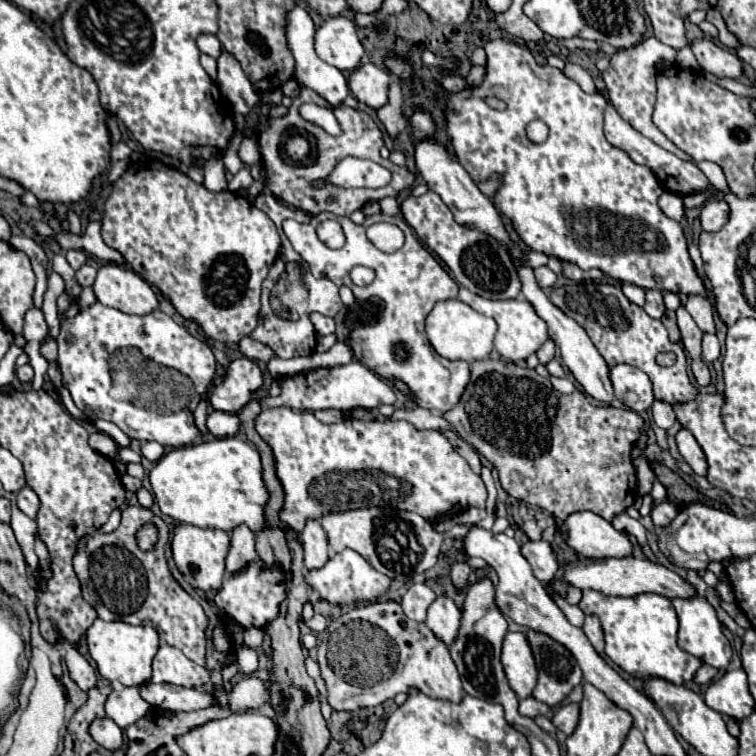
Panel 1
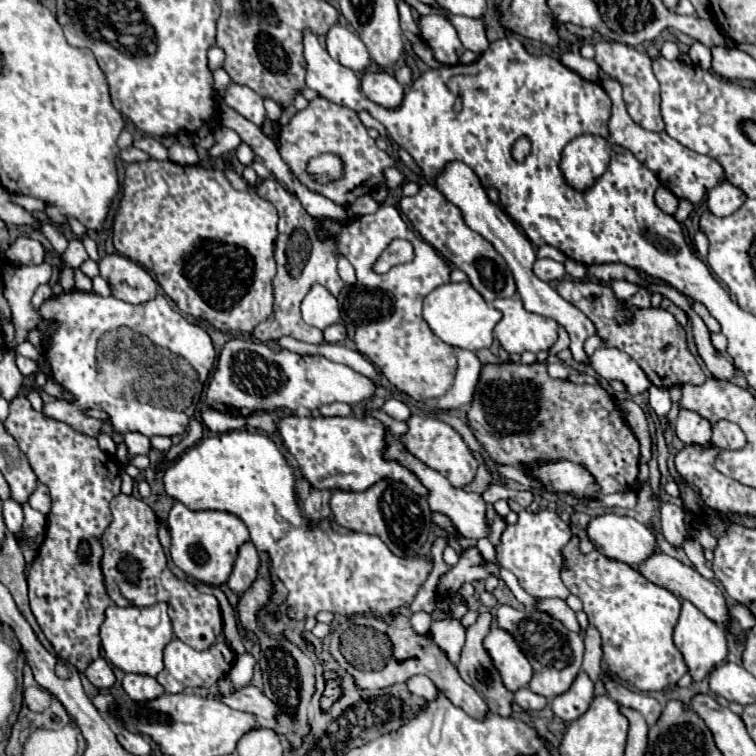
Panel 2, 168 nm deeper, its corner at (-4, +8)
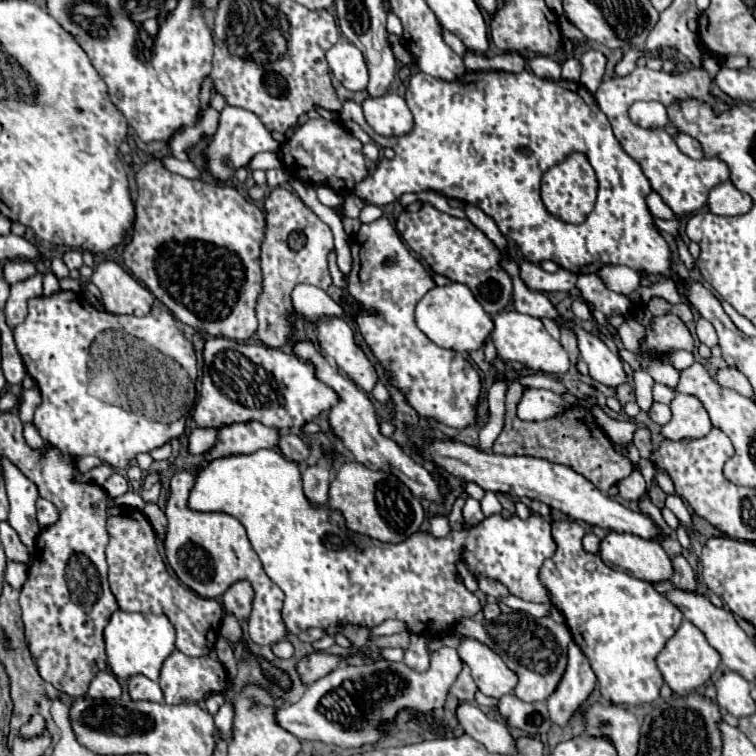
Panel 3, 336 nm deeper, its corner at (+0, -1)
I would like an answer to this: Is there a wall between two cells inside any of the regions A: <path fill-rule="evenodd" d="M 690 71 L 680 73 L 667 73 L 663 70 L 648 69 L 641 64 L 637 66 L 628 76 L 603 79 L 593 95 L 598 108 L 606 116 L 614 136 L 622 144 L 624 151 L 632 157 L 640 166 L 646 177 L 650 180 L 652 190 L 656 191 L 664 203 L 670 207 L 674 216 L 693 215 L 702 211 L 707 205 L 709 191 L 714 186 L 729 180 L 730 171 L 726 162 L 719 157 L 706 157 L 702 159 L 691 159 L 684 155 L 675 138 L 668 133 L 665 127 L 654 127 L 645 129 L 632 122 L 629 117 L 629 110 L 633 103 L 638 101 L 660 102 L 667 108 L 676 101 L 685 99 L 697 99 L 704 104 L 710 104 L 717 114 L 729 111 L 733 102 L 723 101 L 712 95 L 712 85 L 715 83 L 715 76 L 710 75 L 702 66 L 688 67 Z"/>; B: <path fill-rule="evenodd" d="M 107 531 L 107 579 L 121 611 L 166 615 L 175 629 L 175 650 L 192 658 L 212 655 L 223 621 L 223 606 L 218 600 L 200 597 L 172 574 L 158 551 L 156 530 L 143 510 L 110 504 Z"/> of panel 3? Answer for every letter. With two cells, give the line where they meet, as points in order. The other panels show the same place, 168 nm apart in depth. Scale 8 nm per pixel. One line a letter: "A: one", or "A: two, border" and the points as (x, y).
A: one
B: one

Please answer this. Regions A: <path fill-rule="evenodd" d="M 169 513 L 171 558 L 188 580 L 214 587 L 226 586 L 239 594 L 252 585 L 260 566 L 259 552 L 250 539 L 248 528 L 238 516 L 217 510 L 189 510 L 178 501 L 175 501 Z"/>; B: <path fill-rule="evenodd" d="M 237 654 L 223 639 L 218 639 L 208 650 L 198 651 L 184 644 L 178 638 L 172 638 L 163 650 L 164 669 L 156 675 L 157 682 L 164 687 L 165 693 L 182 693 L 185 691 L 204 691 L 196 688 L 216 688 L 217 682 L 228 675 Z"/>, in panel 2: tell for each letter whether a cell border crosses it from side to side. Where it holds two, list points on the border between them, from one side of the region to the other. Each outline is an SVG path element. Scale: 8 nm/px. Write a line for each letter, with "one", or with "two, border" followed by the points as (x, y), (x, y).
A: two, border (250, 540), (247, 539), (237, 549), (235, 560), (225, 583), (226, 585)
B: one

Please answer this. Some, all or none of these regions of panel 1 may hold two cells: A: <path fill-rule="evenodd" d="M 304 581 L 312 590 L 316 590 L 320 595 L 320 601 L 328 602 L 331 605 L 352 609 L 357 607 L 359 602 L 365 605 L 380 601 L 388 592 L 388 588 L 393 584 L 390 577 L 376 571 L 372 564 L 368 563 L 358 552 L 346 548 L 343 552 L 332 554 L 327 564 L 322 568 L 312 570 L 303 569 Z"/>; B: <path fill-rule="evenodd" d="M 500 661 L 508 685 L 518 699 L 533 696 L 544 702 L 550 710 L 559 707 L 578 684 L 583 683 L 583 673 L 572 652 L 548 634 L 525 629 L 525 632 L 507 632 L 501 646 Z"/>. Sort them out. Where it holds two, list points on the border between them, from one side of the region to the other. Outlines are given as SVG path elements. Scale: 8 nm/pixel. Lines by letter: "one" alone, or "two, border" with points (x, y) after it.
A: one
B: two, border (524, 632), (537, 672), (537, 679), (531, 695)

